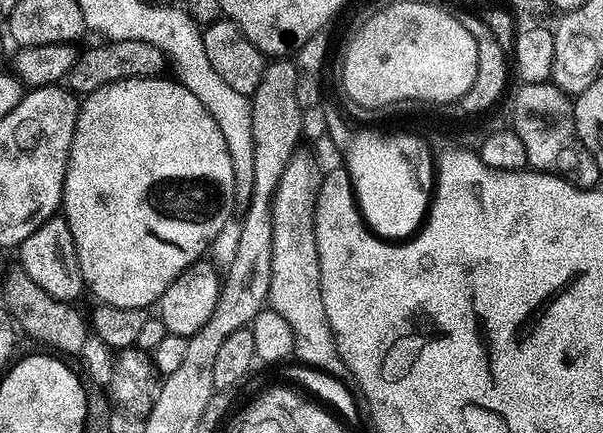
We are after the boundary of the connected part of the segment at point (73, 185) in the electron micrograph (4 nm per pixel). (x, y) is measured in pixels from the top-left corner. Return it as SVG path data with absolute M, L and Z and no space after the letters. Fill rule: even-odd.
M174 78L122 79L91 92L79 105L61 204L61 214L69 225L69 233L73 233L73 245L77 249L77 261L86 290L92 291L99 303L117 305L125 309L147 309L150 308L150 303L151 306L158 304L159 298L165 293L165 289L169 289L169 285L173 285L176 277L186 267L192 267L206 256L203 254L206 253L207 246L222 233L223 226L230 221L231 214L235 211L236 180L233 161L229 157L229 145L225 145L225 137L221 137L217 121L213 121L205 105L201 105L201 101L197 101L197 97L193 97L193 93L189 93L189 89L182 87Z

